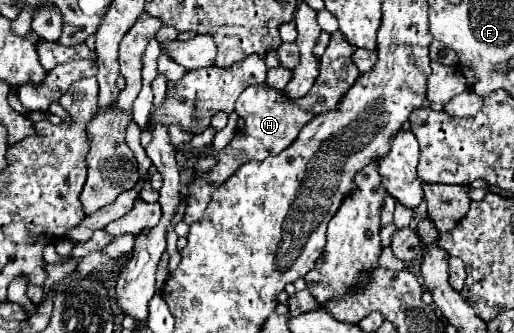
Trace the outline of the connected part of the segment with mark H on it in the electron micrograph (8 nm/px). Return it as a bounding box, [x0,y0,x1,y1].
[183,30,359,224]

